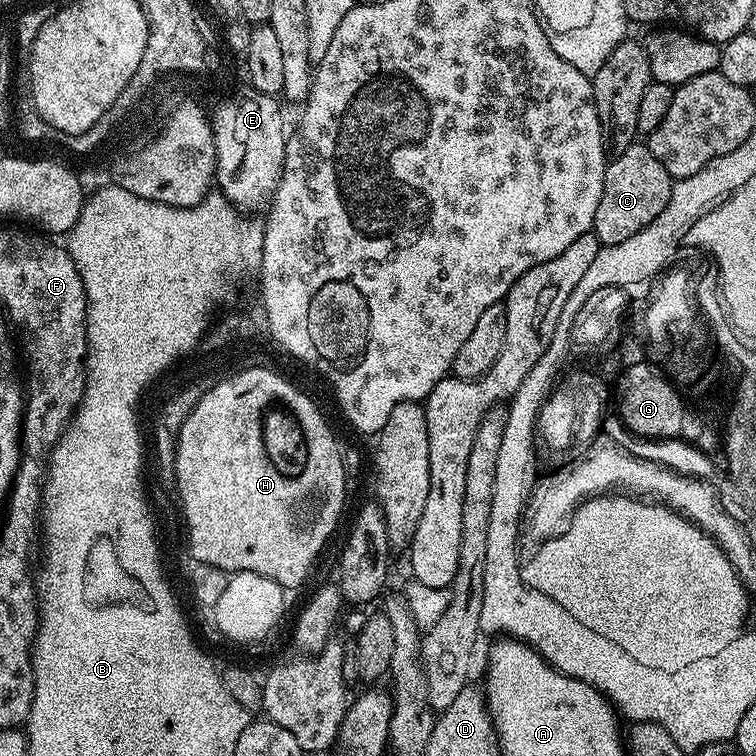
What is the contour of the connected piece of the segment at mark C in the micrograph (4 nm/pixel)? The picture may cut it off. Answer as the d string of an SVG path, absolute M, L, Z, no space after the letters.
M637 142L631 144L622 154L611 157L604 169L604 185L602 186L602 198L598 202L598 210L594 210L594 222L592 231L599 238L601 245L626 242L626 238L634 238L670 202L674 177L668 173L666 166L650 154L647 143Z

